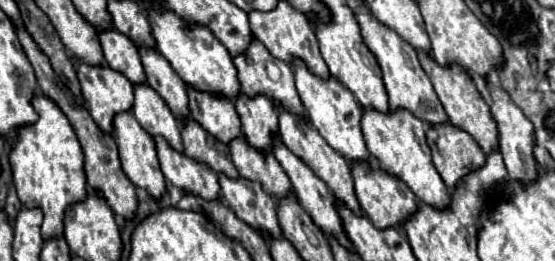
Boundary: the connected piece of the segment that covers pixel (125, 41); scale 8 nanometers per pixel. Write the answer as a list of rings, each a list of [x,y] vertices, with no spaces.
[[[109,28],[109,32],[97,32],[97,34],[99,34],[105,62],[111,68],[125,74],[133,84],[145,82],[145,72],[135,44],[127,36],[121,36],[121,32],[117,32],[115,28]]]

